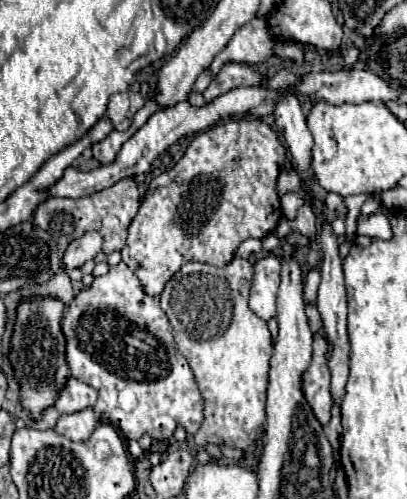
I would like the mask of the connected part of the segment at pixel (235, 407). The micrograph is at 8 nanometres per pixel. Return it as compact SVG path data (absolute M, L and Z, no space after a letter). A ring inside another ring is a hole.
M233 257L233 261L225 267L213 267L213 265L207 265L207 263L199 263L199 261L191 261L191 263L185 263L171 279L169 283L165 285L163 293L161 293L161 307L163 311L167 313L171 325L173 325L173 337L175 337L175 345L177 349L183 353L183 357L189 361L193 373L195 373L195 379L197 379L197 385L201 389L201 395L205 399L205 421L201 425L201 429L197 431L195 435L195 443L199 447L205 447L207 443L215 443L215 445L229 445L229 447L235 447L235 449L249 449L257 439L263 437L263 423L265 423L265 391L267 391L267 377L269 377L269 359L271 359L271 353L273 353L273 339L271 339L271 333L267 329L267 321L263 321L261 317L257 317L247 301L249 301L249 285L253 281L253 263L249 263L247 259L241 259L241 257Z

